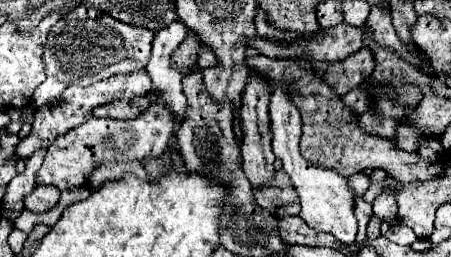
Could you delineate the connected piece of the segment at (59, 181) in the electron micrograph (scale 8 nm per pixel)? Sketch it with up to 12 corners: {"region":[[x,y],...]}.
{"region":[[152,97],[138,119],[88,117],[56,137],[38,185],[88,185],[104,161],[160,157],[174,135]]}

